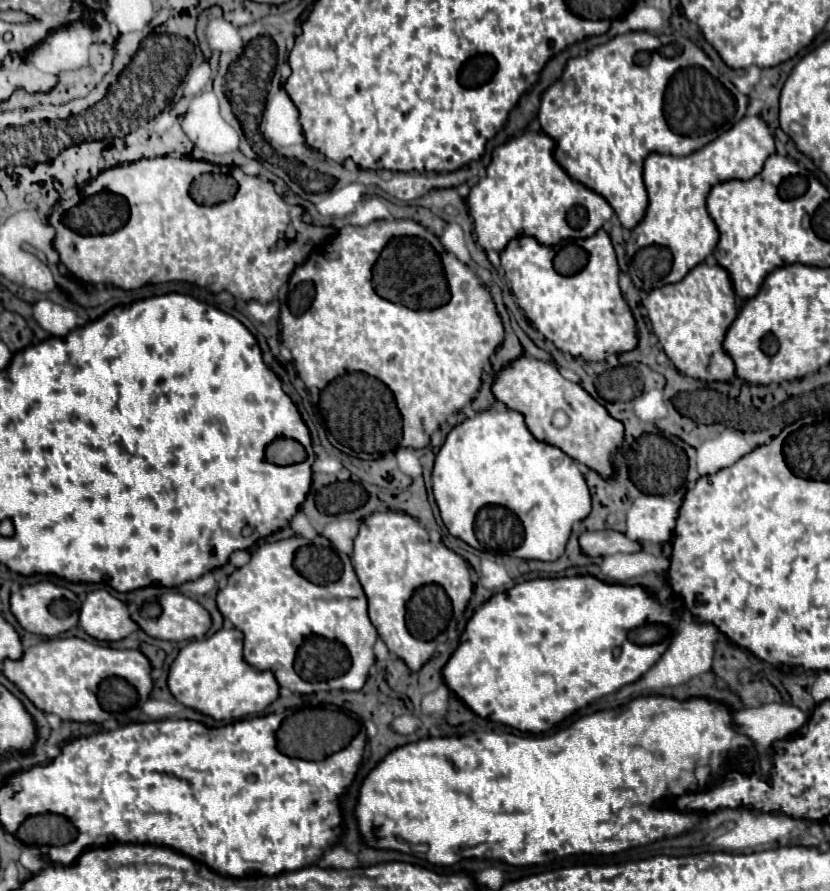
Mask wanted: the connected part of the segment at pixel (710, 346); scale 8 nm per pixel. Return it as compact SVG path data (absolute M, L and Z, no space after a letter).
M696 265L680 283L650 291L642 305L648 311L654 335L680 373L702 381L728 381L734 377L734 363L724 353L722 341L736 317L736 301L730 277L720 265Z

